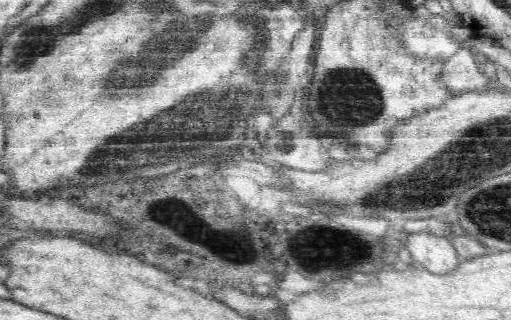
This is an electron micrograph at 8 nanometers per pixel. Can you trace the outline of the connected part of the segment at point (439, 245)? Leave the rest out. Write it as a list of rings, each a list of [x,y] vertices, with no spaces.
[[[415,233],[401,236],[403,245],[407,245],[409,253],[415,261],[433,275],[451,275],[461,267],[461,259],[457,249],[453,247],[451,238],[435,237],[429,233]]]

